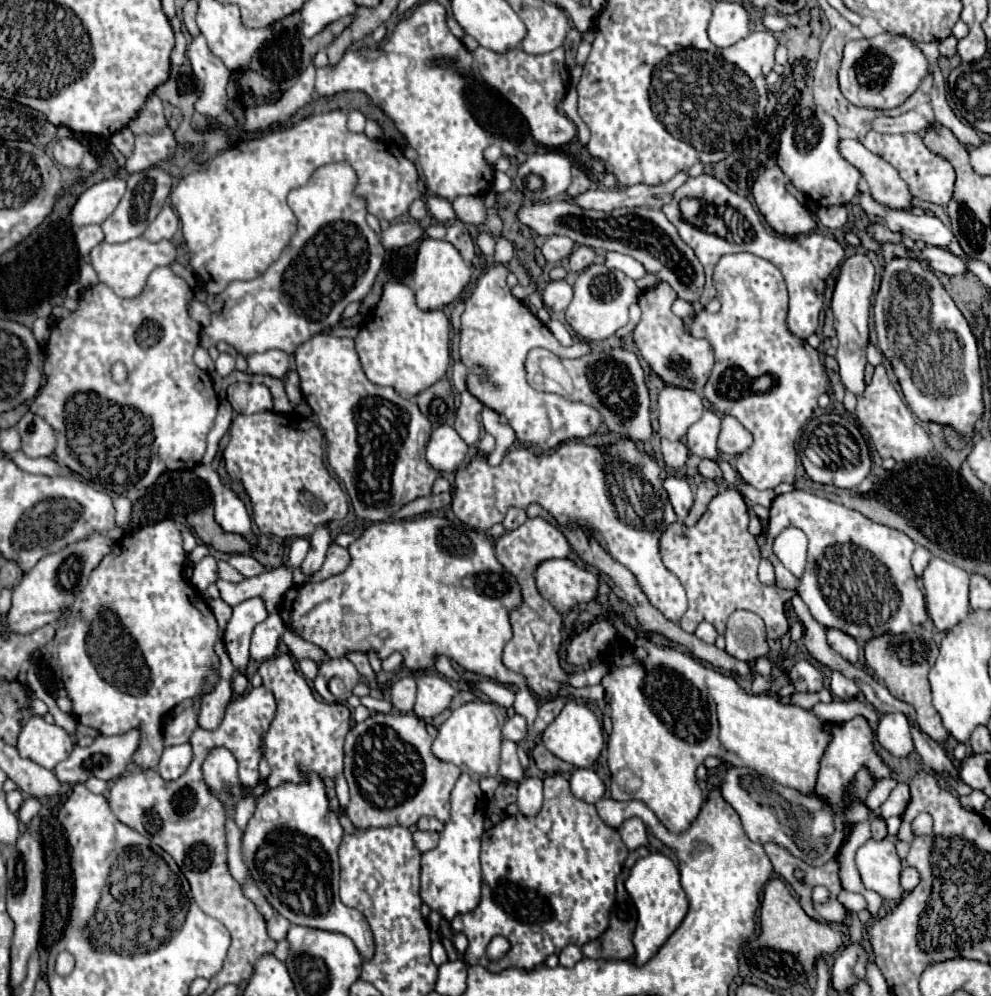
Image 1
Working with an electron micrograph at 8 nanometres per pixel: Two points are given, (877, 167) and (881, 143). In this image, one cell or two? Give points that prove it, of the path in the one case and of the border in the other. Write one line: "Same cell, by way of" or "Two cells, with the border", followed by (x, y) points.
Two cells, with the border (861, 141), (872, 153), (888, 161), (898, 171), (902, 181), (908, 184), (910, 195), (913, 198)

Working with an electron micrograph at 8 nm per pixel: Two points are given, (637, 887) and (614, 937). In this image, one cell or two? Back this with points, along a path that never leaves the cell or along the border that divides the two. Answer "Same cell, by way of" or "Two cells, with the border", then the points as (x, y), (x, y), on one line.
Two cells, with the border (626, 873), (625, 888), (628, 890), (637, 909), (637, 923), (633, 934), (635, 955), (632, 960)

